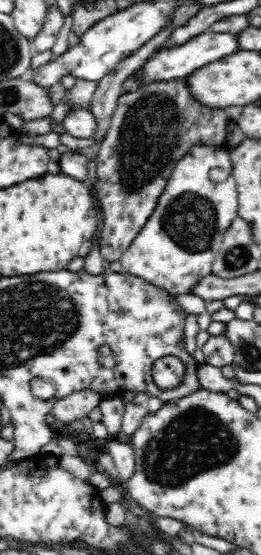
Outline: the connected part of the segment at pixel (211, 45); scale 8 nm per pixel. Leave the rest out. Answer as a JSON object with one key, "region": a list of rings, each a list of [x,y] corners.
{"region":[[[205,32],[191,38],[186,44],[155,52],[146,64],[141,66],[144,68],[144,82],[173,80],[177,77],[188,77],[193,75],[198,69],[204,68],[213,62],[221,60],[225,56],[229,56],[237,52],[240,48],[240,36],[237,34],[227,34],[219,32]]]}

